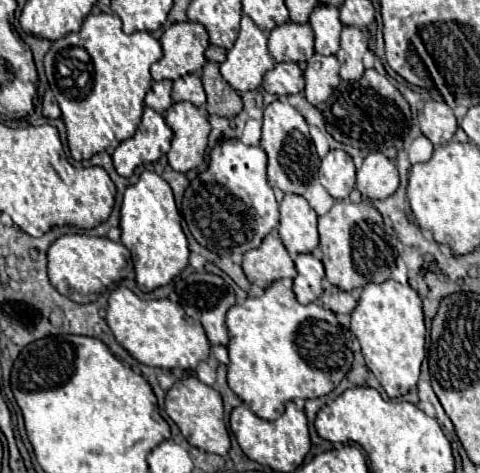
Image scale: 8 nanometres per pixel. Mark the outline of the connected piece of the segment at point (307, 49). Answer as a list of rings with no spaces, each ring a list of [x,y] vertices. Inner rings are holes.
[[[284,24],[270,32],[268,50],[276,62],[304,62],[314,54],[314,32],[310,24]]]

